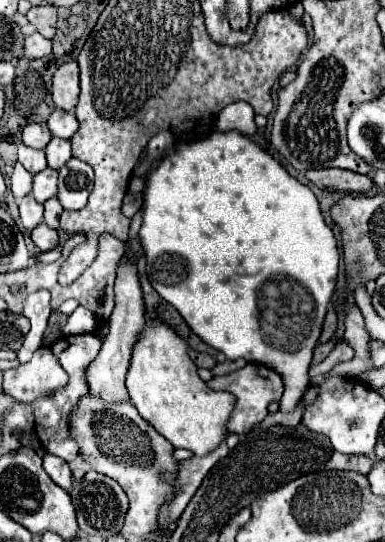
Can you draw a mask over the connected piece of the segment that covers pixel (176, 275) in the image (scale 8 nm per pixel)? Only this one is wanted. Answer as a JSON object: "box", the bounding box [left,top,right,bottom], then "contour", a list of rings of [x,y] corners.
{"box":[138,130,338,412],"contour":[[[214,130],[206,138],[196,140],[194,144],[176,144],[176,148],[168,152],[160,160],[160,164],[148,174],[142,198],[144,198],[142,210],[140,210],[142,228],[138,232],[138,238],[140,238],[142,252],[146,256],[146,274],[152,288],[182,314],[182,318],[186,320],[186,324],[192,328],[194,334],[198,334],[208,346],[222,350],[228,356],[228,360],[246,358],[248,362],[258,362],[268,368],[274,368],[284,380],[284,392],[279,401],[279,409],[290,412],[296,406],[296,402],[302,400],[306,388],[310,386],[308,366],[312,360],[312,350],[322,330],[328,304],[336,290],[336,274],[338,274],[336,238],[320,214],[320,206],[314,192],[308,186],[300,184],[296,178],[292,178],[280,162],[276,162],[266,150],[258,146],[256,142],[252,142],[248,136],[236,130],[230,130],[230,132]]]}

